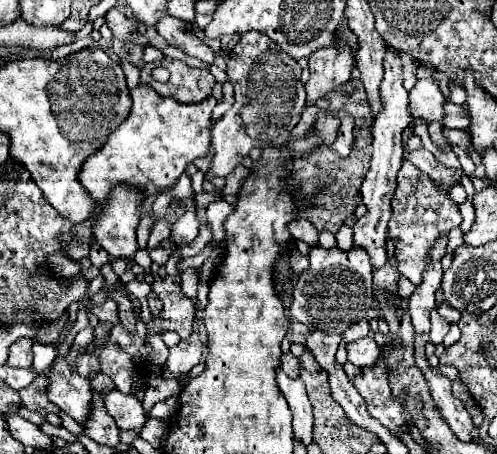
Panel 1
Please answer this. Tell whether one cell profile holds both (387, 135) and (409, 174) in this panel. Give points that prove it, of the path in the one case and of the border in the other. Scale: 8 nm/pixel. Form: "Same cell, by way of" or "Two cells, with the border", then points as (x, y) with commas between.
Two cells, with the border (387, 235), (388, 221), (392, 216), (392, 213), (390, 213), (390, 203), (392, 203), (393, 192), (396, 191), (398, 171), (400, 170), (403, 160)

